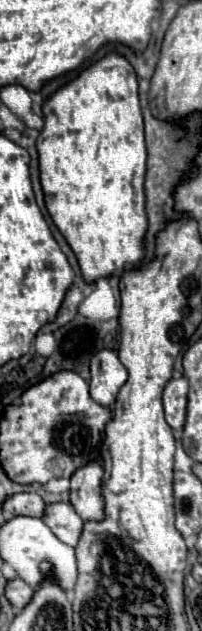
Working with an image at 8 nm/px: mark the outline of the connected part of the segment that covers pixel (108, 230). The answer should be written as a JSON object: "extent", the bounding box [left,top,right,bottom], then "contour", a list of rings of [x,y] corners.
{"extent":[36,53,148,283],"contour":[[[108,53],[86,67],[76,79],[54,91],[44,101],[42,113],[44,129],[40,131],[36,147],[40,153],[40,181],[46,207],[54,225],[78,257],[84,279],[94,283],[100,277],[122,273],[126,265],[140,265],[148,221],[144,211],[146,147],[136,71],[124,55]]]}

